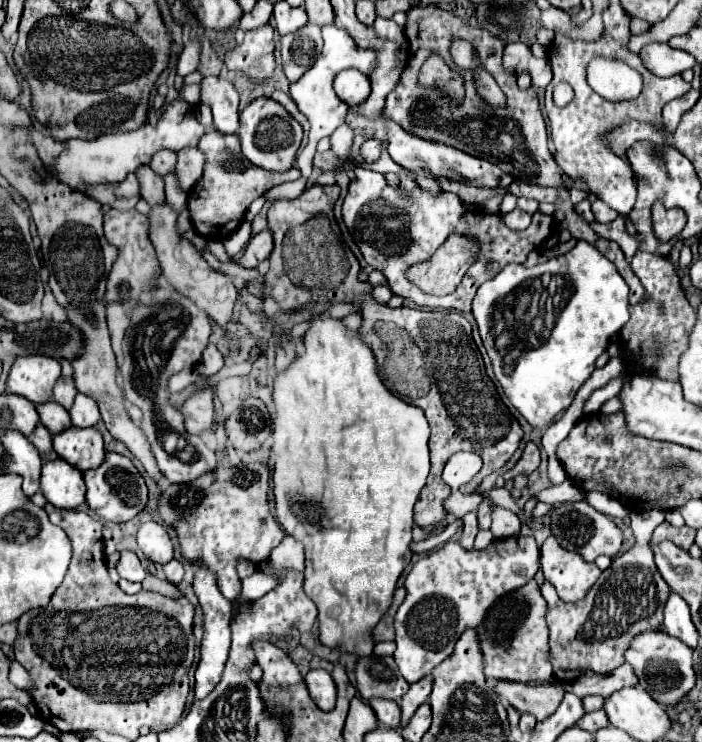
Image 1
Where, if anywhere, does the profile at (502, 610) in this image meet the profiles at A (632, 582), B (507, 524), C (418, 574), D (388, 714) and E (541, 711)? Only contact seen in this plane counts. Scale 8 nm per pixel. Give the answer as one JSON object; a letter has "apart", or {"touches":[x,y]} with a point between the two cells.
{"A":{"touches":[548,630]},"B":"apart","C":{"touches":[500,598]},"D":"apart","E":{"touches":[511,680]}}

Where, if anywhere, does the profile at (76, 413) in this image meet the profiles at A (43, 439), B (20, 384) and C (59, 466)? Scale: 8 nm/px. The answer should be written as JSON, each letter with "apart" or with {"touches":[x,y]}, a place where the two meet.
{"A":"apart","B":"apart","C":"apart"}

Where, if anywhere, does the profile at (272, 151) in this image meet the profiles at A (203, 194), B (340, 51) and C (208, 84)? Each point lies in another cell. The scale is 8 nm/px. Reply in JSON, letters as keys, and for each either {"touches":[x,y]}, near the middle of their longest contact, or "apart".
{"A":{"touches":[259,165]},"B":{"touches":[295,158]},"C":{"touches":[238,123]}}

